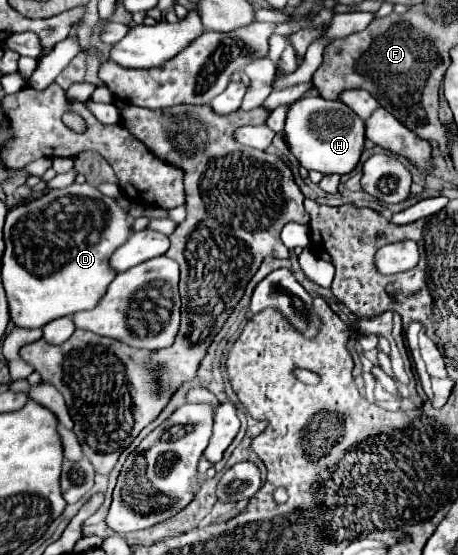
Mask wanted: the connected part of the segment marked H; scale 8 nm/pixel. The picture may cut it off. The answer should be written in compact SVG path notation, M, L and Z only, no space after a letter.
M322 97L298 99L290 105L284 139L292 153L298 157L300 165L306 169L316 169L320 173L350 173L364 151L364 121L342 101L328 101Z

